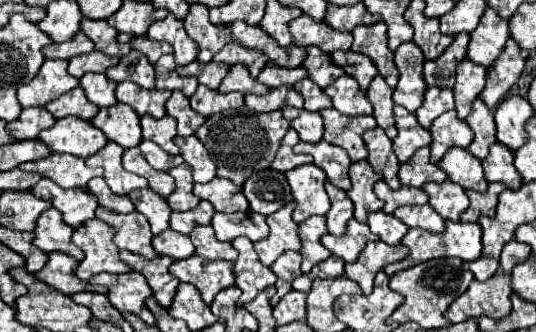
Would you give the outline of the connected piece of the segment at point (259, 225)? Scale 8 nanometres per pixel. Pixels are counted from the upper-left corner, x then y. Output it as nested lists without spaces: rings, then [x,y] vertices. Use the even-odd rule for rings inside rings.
[[[250,210],[234,212],[234,214],[214,214],[212,228],[220,242],[232,242],[238,236],[246,236],[252,242],[266,238],[268,226],[264,216],[258,216]]]

